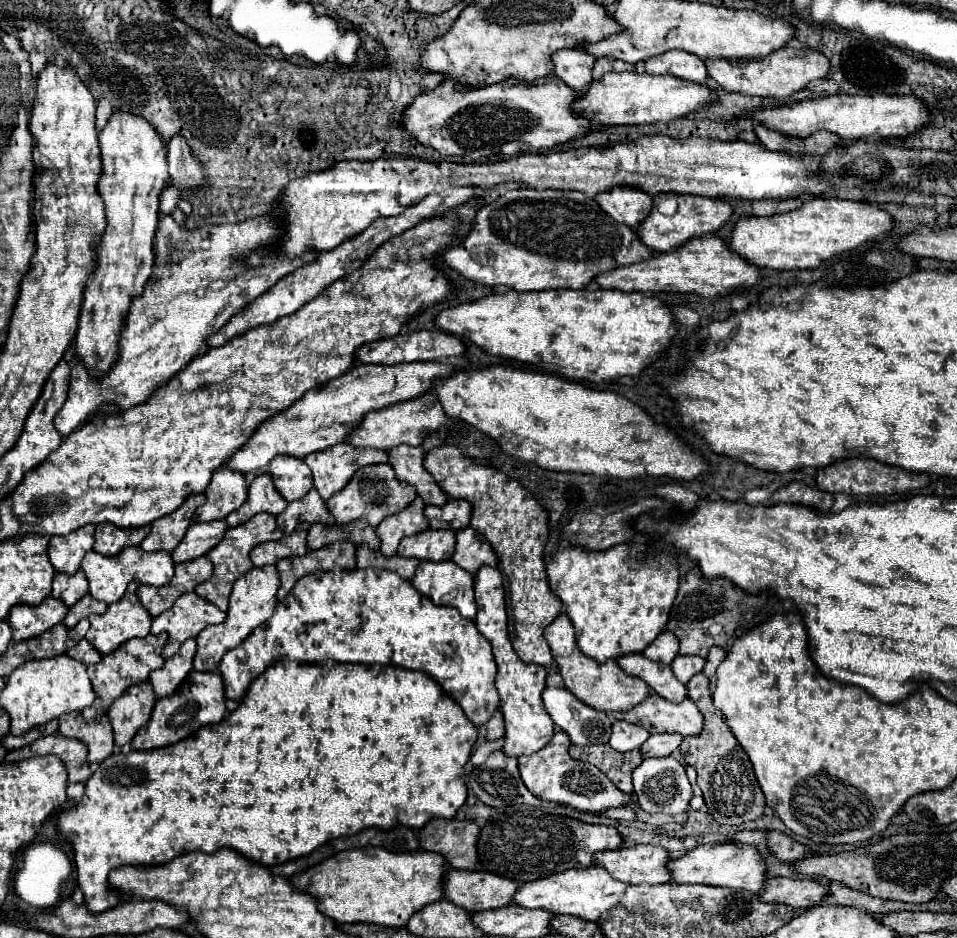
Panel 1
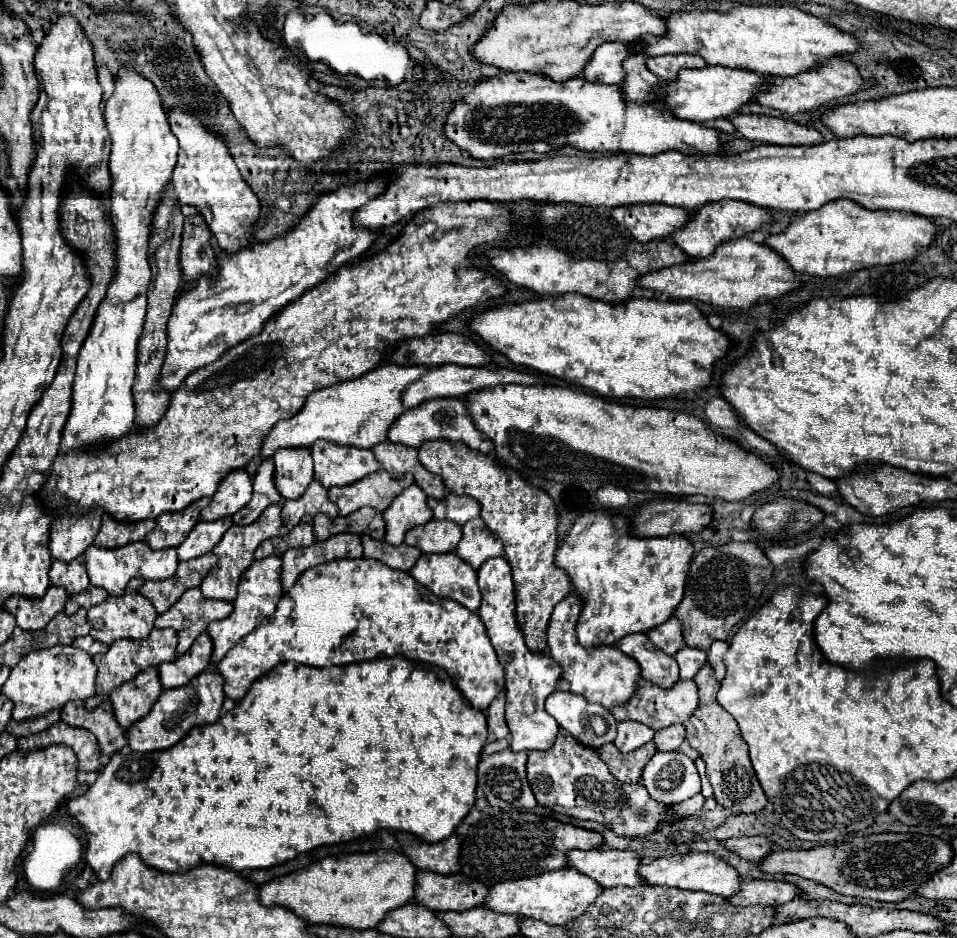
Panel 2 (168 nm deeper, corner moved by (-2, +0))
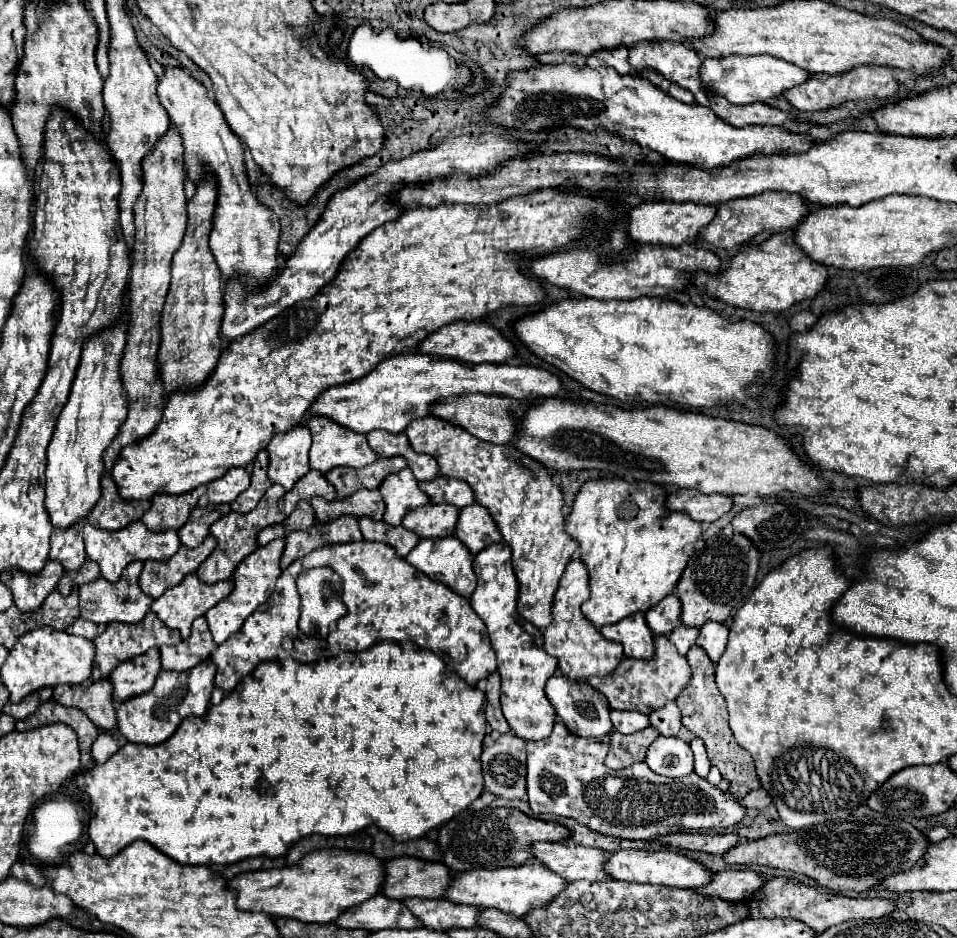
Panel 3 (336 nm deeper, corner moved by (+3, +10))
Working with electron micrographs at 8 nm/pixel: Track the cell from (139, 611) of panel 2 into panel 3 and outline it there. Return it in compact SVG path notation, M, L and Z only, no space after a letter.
M131 562L121 578L117 582L107 582L105 578L97 578L89 584L79 586L79 606L81 606L81 616L95 622L95 624L109 624L109 622L129 622L129 624L137 624L139 620L143 620L143 616L147 614L153 598L143 594L137 580L139 574L143 570L143 562Z

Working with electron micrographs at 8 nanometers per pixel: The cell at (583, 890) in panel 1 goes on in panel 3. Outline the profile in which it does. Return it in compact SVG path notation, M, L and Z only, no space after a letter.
M527 862L515 868L495 868L495 870L475 868L475 870L455 872L445 892L445 898L451 900L453 904L497 908L513 916L525 916L531 908L539 908L541 904L547 904L549 900L553 900L563 890L563 884L567 882L561 876L547 872L547 868L543 868L539 862Z

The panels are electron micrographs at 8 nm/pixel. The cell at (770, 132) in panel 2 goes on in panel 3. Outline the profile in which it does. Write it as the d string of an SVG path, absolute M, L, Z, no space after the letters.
M707 92L707 98L711 102L711 110L719 118L723 118L729 124L735 124L735 126L747 126L747 124L783 126L785 120L793 118L793 114L787 114L787 112L777 110L777 108L771 108L771 106L763 104L763 102L737 106L737 104L729 104L723 96L717 96L717 94L711 96L711 92Z

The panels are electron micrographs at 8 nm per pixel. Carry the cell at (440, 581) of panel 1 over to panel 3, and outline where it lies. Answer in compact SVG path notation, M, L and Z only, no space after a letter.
M445 536L445 538L423 538L405 558L409 564L413 564L419 572L427 574L429 578L447 584L451 590L459 592L465 598L471 598L475 586L477 586L477 578L473 574L473 556L467 550L467 546L455 538L455 536Z

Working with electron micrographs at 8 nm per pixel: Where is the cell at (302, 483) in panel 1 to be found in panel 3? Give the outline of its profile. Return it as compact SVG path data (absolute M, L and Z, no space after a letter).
M305 424L291 428L289 432L277 434L267 446L269 452L269 478L291 490L295 482L307 474L309 468L311 432Z

